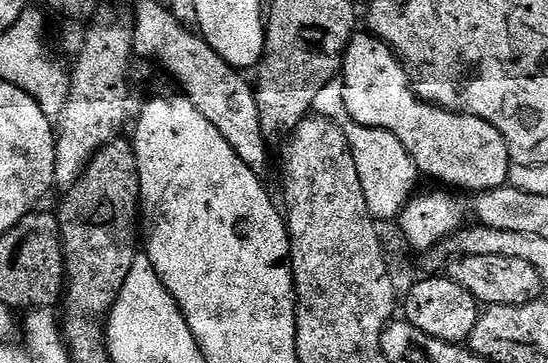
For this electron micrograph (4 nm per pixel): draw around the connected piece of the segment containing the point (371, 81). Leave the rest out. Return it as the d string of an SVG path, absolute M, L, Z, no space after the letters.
M371 34L364 35L354 35L341 62L339 79L349 117L357 124L395 134L407 154L411 154L418 173L438 180L441 183L438 185L446 189L480 194L506 187L511 161L507 142L499 130L474 116L447 112L420 100L412 90L409 75L400 66L373 68L373 64L394 63L395 57L381 40Z

